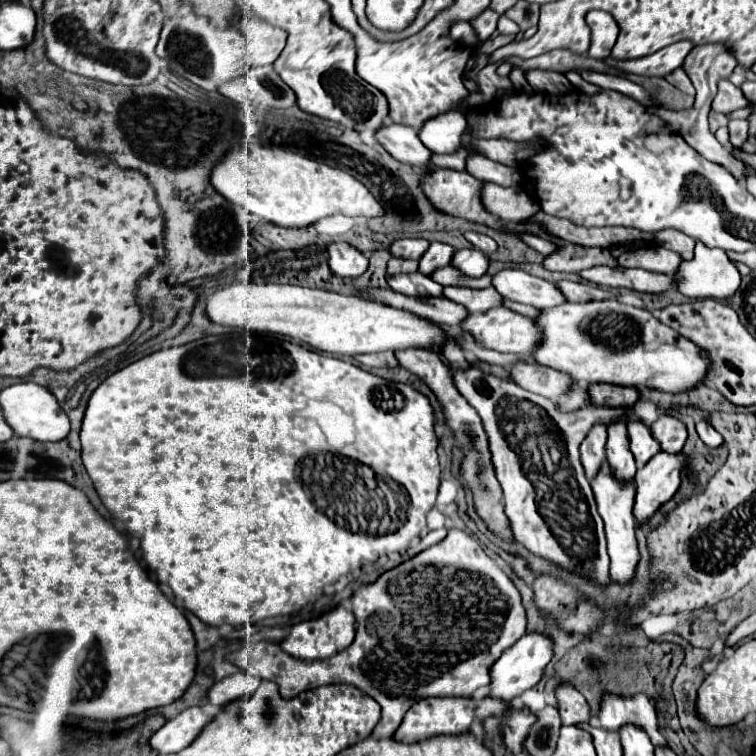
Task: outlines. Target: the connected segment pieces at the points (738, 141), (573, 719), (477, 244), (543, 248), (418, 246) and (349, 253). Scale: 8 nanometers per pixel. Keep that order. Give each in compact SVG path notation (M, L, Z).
M731 120L727 124L727 130L729 130L729 144L740 147L747 138L747 120Z
M561 682L555 688L559 716L563 724L579 724L590 719L590 707L581 692L575 690L569 682Z
M463 232L463 236L473 244L473 248L477 248L477 250L481 250L481 252L485 252L485 254L491 254L491 252L495 252L495 250L497 250L495 240L491 240L491 238L489 238L489 236L485 236L485 234L477 234L477 232Z
M521 234L521 240L527 242L531 248L535 248L537 252L541 252L543 256L547 256L549 252L555 250L555 246L553 246L551 242L547 242L547 240L543 240L543 238L537 238L537 236L531 236L531 234Z
M395 240L391 244L391 256L393 258L403 258L403 260L419 260L421 252L429 246L427 240Z
M337 242L337 244L329 244L327 246L329 252L329 266L331 272L335 276L341 278L357 278L367 270L367 258L355 250L353 246L345 244L345 242Z

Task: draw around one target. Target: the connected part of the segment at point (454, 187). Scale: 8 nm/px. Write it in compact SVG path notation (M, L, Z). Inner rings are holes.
M435 168L429 176L423 178L423 188L433 206L441 212L503 230L503 222L489 216L489 212L481 208L479 182L471 174Z

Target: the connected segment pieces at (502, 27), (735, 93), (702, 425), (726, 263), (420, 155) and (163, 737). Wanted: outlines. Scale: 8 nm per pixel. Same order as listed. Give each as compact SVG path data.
M501 16L501 18L499 18L497 30L499 30L499 34L505 34L505 36L515 36L515 34L519 34L519 26L517 26L513 20L509 20L507 16Z
M721 80L719 82L719 92L715 94L715 98L711 102L711 108L715 112L729 114L729 112L733 112L737 108L745 108L745 106L749 106L749 102L745 100L743 92L737 86L733 86L729 80Z
M705 420L697 422L697 434L699 434L699 438L701 438L709 448L719 448L719 446L723 444L721 436L719 436L719 434L715 432L715 428L713 428L709 422L705 422Z
M695 240L695 256L693 260L683 260L679 268L671 274L675 280L675 290L681 292L687 298L729 298L733 292L737 292L741 274L735 268L735 264L727 258L725 250L721 248L709 248L701 240Z
M389 124L377 130L379 144L399 162L407 162L415 168L421 168L425 172L433 170L431 156L433 152L419 140L417 130L413 128L401 128L397 124Z
M193 706L183 710L173 720L165 722L153 736L151 736L151 748L155 748L159 754L173 754L181 748L189 746L201 728L213 718L213 712L201 706Z

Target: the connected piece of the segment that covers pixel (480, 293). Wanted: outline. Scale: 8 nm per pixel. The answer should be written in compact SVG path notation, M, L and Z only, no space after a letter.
M447 286L445 290L445 298L463 304L469 312L477 314L477 312L485 312L491 310L493 306L497 306L495 302L495 288L483 288L483 290L475 290L475 288L459 288L459 286Z

